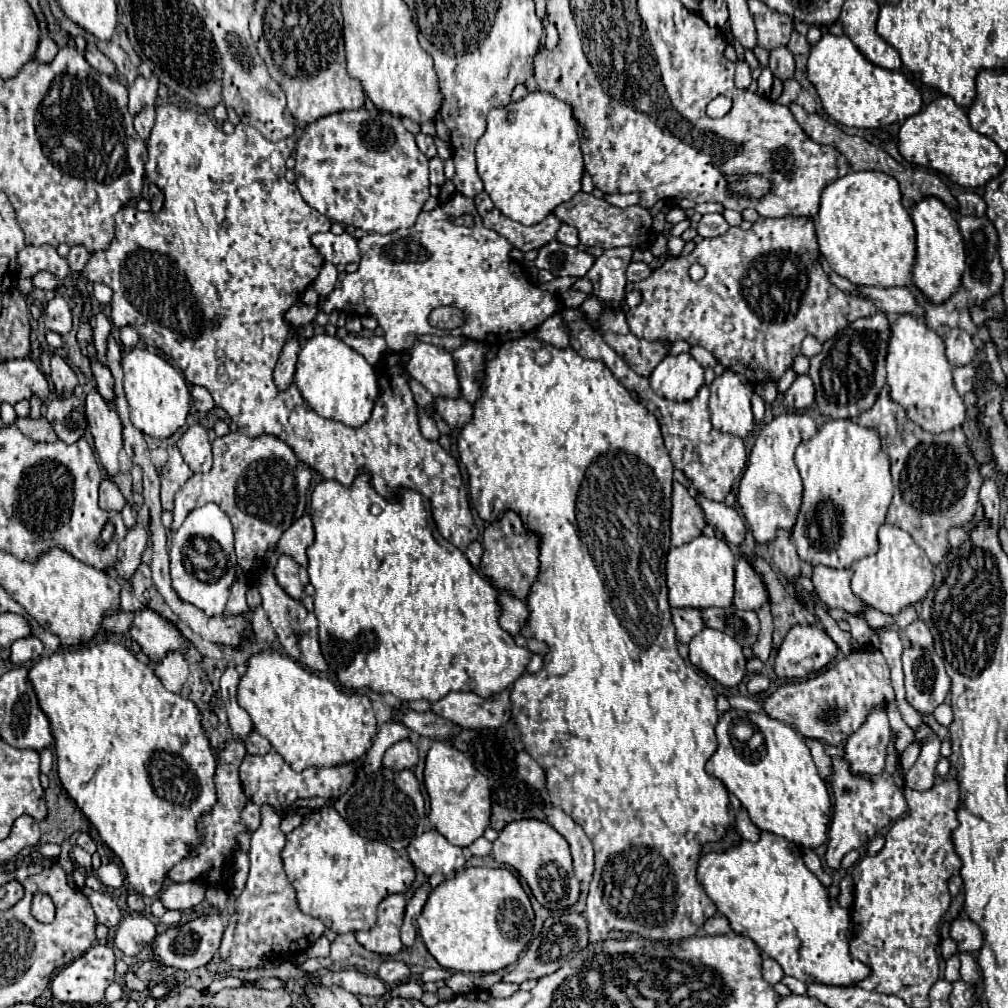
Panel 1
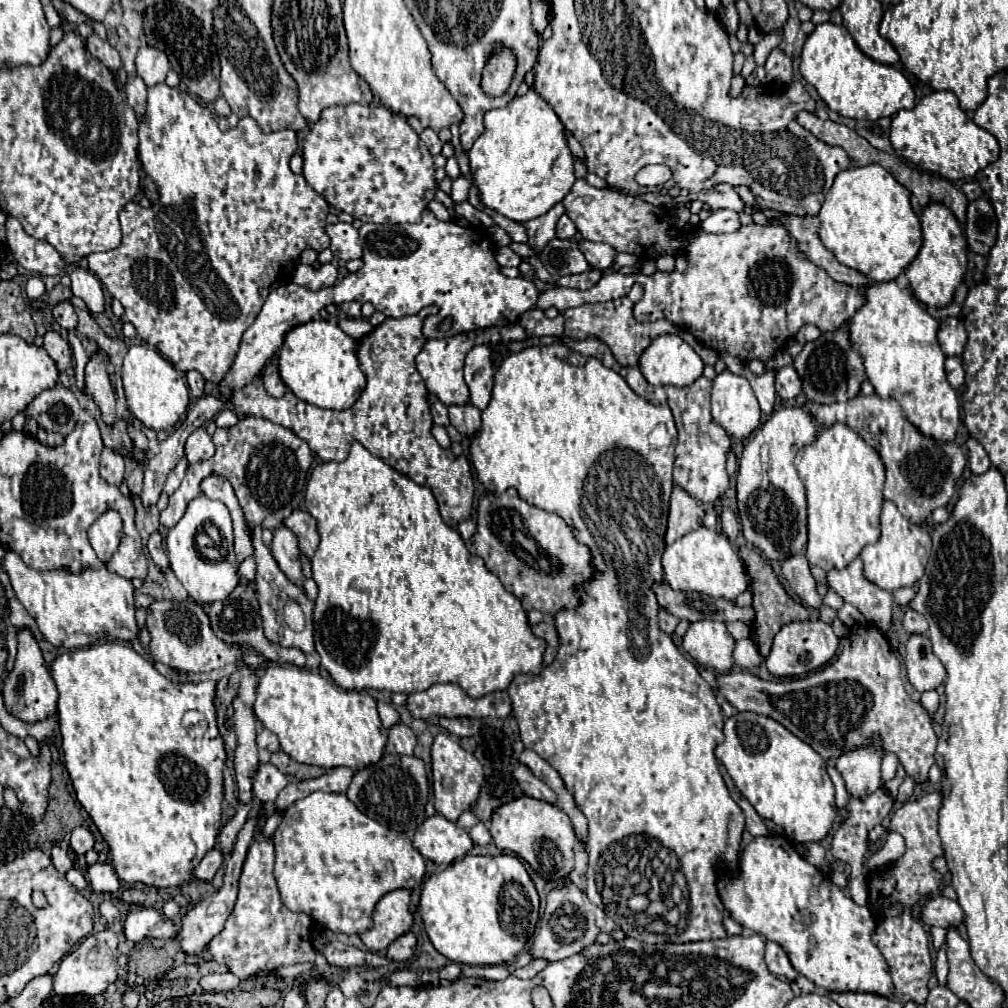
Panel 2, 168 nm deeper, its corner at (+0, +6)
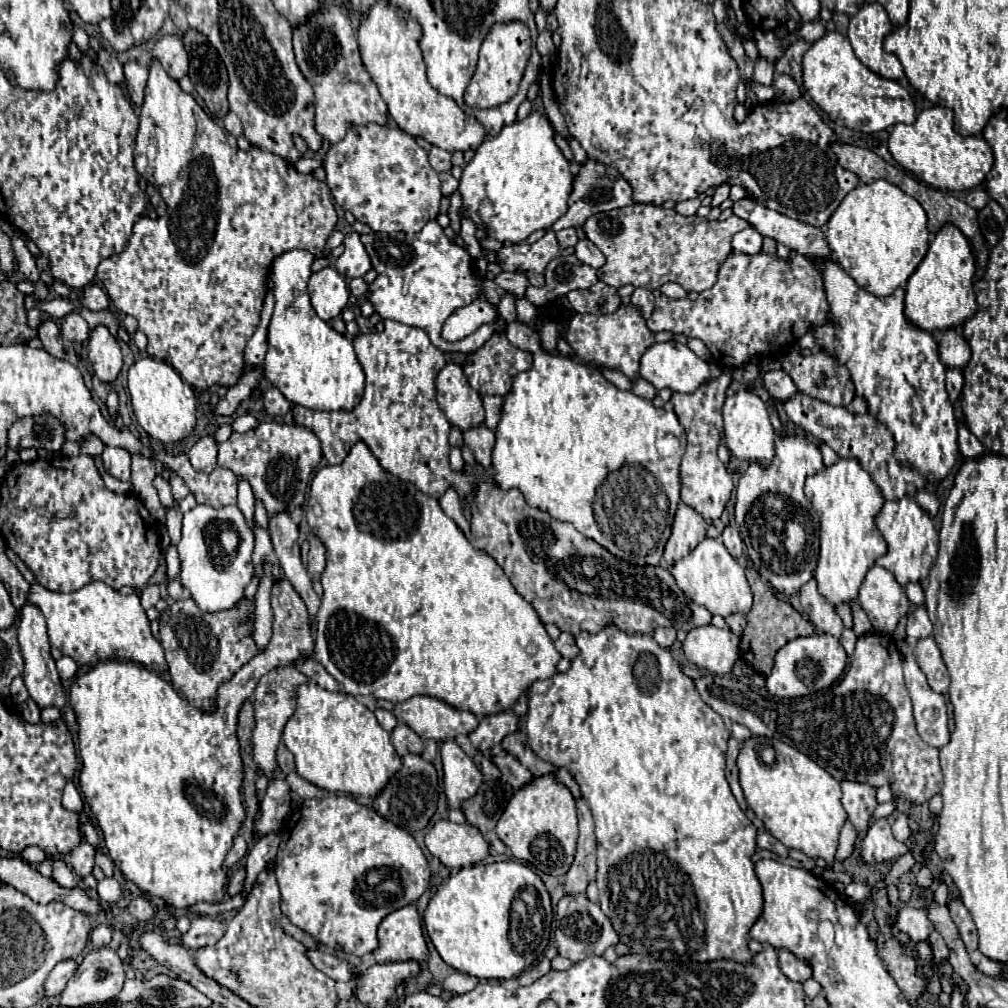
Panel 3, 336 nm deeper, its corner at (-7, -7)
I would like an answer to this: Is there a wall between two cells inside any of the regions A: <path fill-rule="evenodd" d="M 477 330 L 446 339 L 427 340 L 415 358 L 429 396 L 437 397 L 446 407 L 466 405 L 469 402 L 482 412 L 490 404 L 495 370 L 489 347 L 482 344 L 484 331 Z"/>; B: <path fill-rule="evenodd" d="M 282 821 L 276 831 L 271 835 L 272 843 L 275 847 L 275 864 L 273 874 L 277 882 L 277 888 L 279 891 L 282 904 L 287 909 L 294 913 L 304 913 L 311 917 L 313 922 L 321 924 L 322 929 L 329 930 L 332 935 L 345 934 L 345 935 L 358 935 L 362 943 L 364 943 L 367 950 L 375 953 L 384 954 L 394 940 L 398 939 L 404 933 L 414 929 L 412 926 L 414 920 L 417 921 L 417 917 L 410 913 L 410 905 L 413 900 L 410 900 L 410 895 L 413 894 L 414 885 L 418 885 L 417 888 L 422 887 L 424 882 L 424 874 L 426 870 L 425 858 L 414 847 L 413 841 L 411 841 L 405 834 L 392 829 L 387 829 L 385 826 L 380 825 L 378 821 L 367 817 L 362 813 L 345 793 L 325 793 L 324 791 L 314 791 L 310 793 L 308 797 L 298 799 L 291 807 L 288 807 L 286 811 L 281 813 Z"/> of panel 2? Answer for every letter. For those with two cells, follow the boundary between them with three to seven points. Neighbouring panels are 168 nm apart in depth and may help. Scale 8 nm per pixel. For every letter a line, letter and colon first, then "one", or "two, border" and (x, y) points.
A: two, border (482, 345), (477, 344), (464, 357), (462, 372), (469, 393), (469, 402)
B: two, border (412, 891), (408, 888), (390, 890), (374, 906), (370, 928), (358, 935)

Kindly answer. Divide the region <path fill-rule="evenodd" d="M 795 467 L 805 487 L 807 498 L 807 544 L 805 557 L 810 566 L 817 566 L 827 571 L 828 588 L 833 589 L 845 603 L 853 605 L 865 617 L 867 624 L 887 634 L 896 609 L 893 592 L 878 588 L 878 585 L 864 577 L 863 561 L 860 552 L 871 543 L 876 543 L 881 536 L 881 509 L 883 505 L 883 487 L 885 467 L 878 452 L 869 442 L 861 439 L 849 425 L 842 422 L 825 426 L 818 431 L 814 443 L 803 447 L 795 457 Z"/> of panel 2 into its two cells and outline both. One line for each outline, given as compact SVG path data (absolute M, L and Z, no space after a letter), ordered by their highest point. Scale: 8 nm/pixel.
M842 422L825 426L818 431L814 443L803 447L795 457L795 467L805 487L807 498L807 544L805 557L810 566L824 571L845 569L850 562L858 558L866 545L876 543L881 536L881 509L883 505L883 487L885 467L878 452L869 442L861 439L849 425Z
M860 556L845 569L827 572L828 588L833 589L845 603L853 605L865 617L867 624L887 634L896 609L893 592L878 588L864 577L864 566Z

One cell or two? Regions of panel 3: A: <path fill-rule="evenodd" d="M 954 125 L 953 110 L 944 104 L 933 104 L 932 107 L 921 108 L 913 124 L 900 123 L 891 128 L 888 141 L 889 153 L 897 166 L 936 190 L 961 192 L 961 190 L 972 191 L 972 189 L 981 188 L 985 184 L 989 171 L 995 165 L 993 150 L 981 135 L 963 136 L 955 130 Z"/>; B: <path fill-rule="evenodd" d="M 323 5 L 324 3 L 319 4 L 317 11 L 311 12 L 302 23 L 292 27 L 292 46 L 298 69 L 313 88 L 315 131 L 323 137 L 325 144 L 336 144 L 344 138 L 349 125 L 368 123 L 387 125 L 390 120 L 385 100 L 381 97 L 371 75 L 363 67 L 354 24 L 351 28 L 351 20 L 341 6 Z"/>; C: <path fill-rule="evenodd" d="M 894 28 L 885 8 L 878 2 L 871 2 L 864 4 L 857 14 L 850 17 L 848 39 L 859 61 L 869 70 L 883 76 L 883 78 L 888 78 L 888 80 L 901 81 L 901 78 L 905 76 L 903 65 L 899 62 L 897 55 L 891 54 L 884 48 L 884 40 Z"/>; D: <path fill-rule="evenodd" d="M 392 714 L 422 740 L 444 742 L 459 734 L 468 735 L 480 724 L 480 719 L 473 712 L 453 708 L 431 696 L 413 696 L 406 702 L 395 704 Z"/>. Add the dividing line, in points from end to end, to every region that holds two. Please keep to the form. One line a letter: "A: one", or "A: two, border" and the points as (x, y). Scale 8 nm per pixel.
A: one
B: one
C: one
D: one

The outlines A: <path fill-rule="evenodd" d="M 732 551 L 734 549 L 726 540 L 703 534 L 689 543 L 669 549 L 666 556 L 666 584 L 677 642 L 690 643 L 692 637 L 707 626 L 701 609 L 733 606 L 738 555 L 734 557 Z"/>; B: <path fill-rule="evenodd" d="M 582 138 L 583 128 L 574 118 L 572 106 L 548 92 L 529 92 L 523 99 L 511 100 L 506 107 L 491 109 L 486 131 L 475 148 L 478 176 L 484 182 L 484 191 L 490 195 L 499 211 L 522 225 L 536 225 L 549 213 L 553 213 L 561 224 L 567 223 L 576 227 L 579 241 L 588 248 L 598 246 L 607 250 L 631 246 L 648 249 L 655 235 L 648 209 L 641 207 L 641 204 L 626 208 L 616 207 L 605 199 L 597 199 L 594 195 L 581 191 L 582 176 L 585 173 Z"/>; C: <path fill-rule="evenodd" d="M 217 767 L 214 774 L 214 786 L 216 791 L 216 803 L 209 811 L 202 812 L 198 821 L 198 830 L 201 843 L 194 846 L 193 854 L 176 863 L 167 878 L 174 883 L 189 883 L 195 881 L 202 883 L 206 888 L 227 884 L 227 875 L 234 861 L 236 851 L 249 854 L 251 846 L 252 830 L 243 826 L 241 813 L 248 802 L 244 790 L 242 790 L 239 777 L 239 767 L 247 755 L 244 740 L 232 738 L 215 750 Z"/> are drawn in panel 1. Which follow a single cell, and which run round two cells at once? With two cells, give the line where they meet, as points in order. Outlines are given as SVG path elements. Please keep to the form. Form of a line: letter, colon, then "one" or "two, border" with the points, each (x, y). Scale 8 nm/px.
A: two, border (671, 608), (694, 607), (700, 610)
B: two, border (580, 191), (576, 192), (568, 200), (560, 203), (553, 212)
C: one

